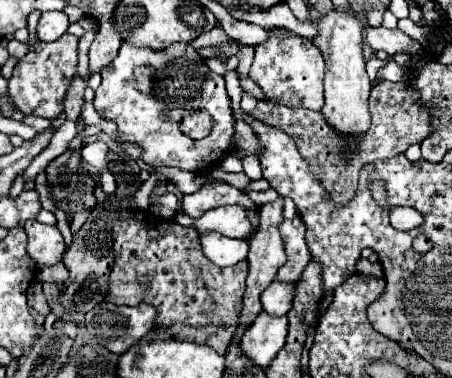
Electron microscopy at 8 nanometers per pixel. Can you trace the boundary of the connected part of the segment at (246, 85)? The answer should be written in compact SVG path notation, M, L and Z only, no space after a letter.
M244 77L244 79L240 79L240 85L242 85L242 89L246 91L246 93L250 93L254 99L258 99L258 101L266 101L266 95L262 93L262 89L258 89L258 85L254 83L254 81L250 81L250 77Z

